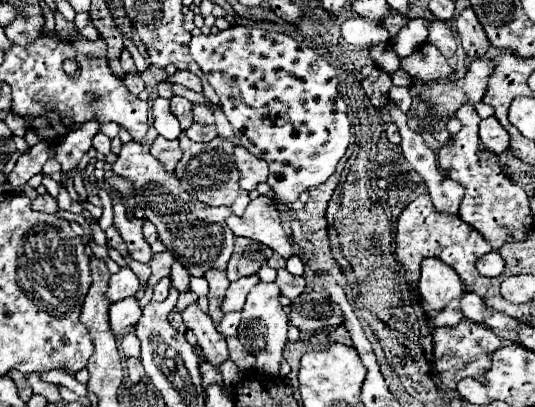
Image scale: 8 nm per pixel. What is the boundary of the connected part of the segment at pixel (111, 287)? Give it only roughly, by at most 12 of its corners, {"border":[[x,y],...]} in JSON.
{"border":[[126,266],[110,276],[112,302],[138,292],[138,276]]}

